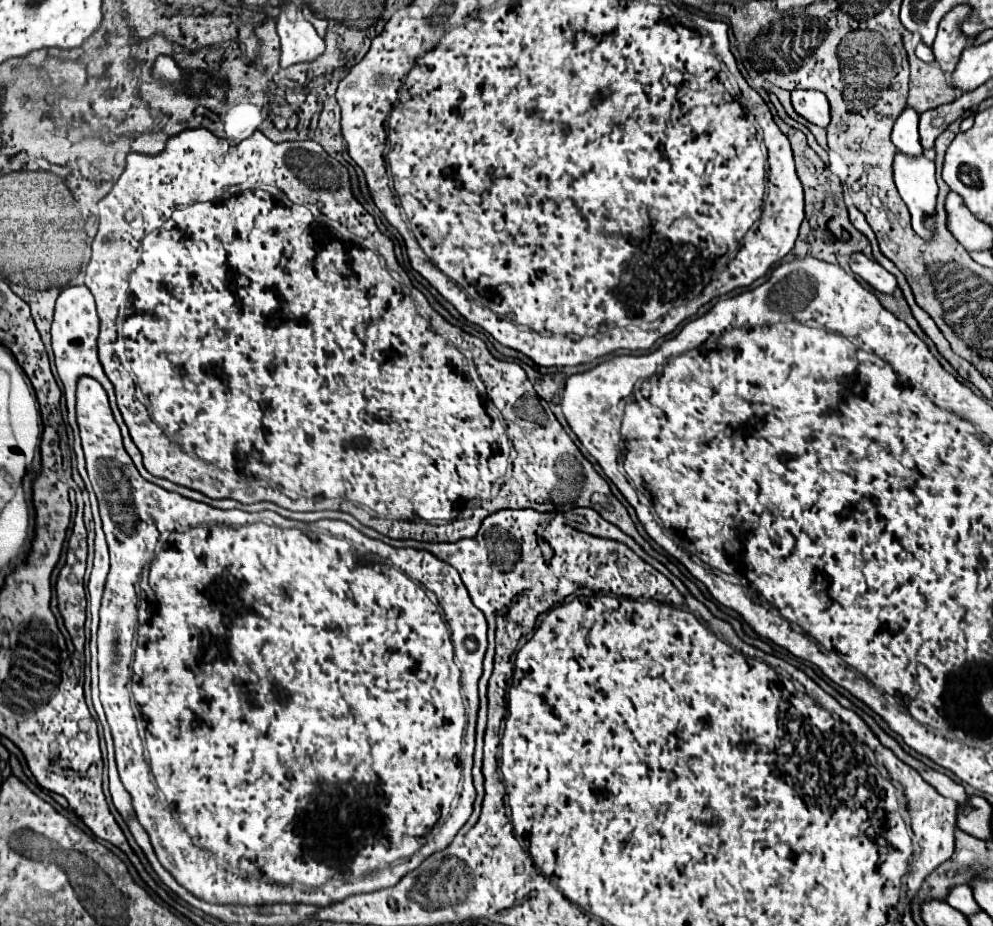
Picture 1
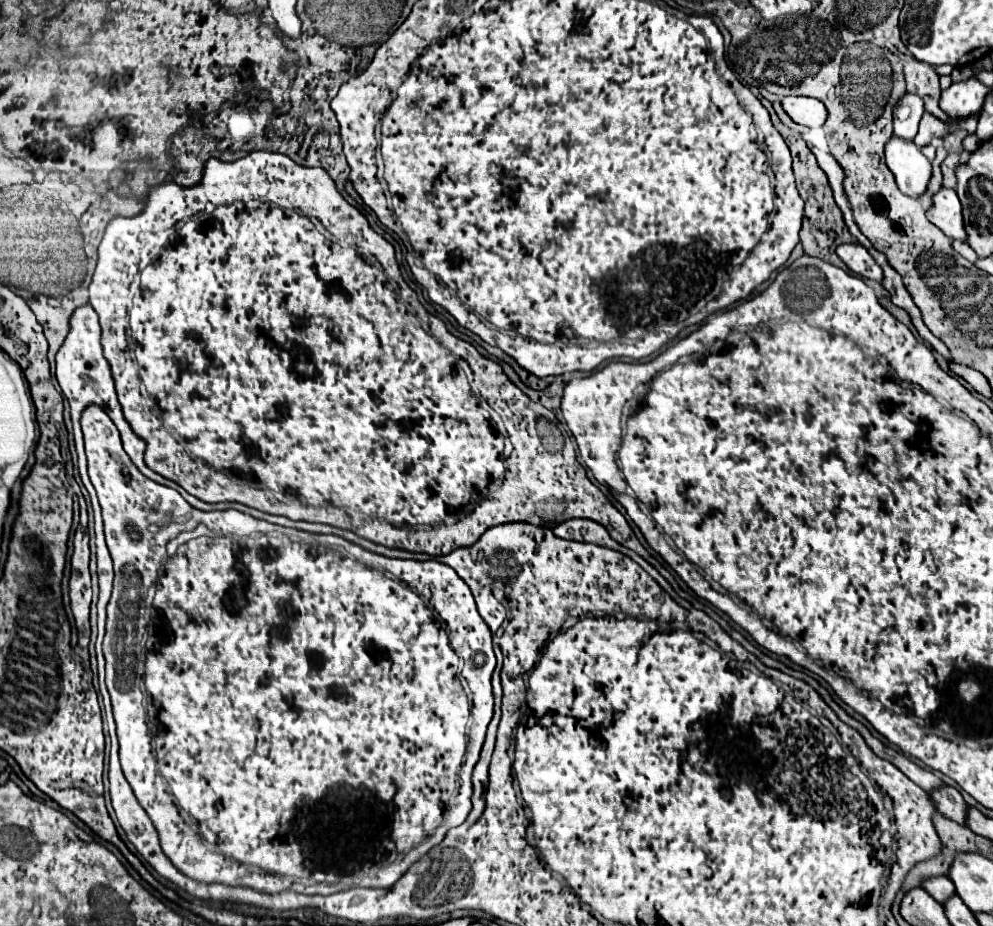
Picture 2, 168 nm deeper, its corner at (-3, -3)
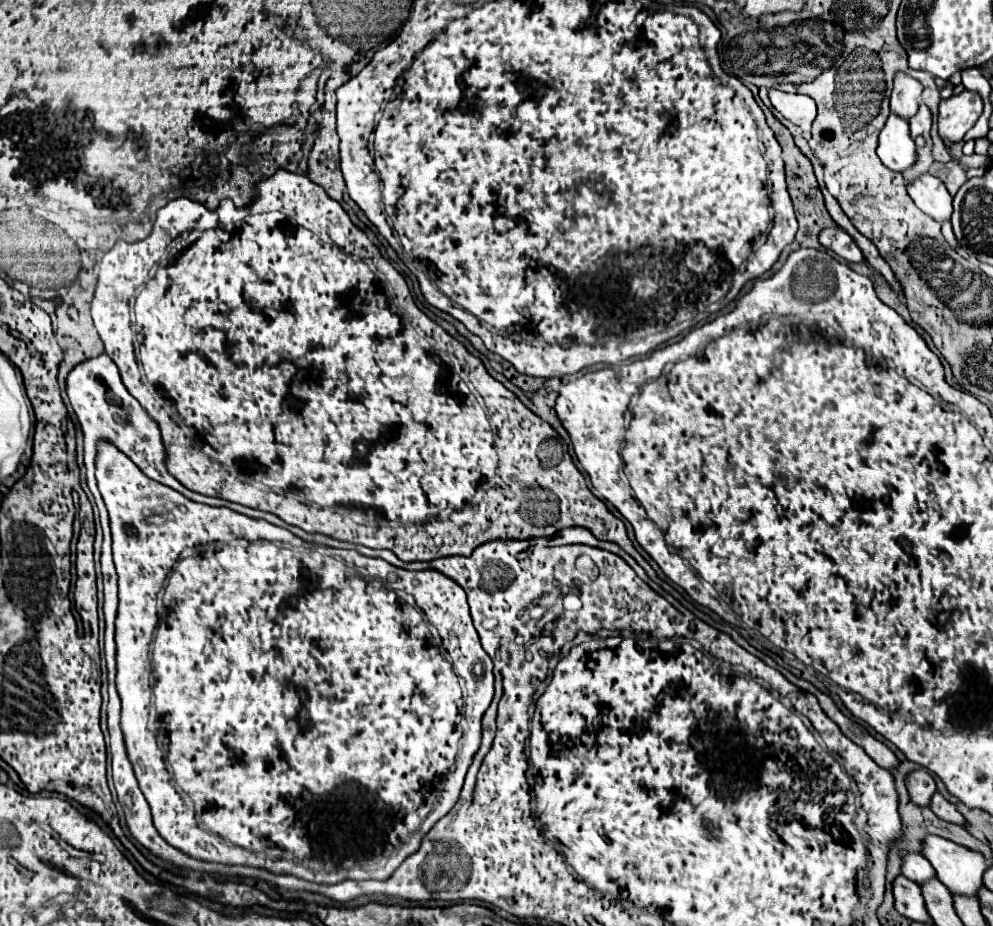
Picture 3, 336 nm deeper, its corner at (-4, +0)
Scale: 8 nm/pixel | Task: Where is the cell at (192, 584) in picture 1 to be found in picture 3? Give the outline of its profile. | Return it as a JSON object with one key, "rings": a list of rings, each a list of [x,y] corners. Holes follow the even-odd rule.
{"rings":[[[107,439],[97,441],[95,477],[111,519],[113,561],[119,575],[115,683],[121,697],[121,731],[129,761],[151,807],[153,823],[159,835],[193,859],[259,867],[269,873],[295,875],[321,885],[333,885],[345,879],[389,879],[405,857],[419,849],[429,829],[457,805],[465,773],[481,745],[483,713],[493,699],[493,663],[481,647],[479,635],[473,627],[463,587],[447,575],[441,575],[441,571],[405,571],[383,559],[365,557],[357,551],[308,543],[291,531],[275,527],[263,519],[251,519],[225,507],[209,507],[189,501],[175,489],[143,475],[143,471]],[[193,545],[203,545],[203,551],[195,557],[179,561],[177,569],[171,573],[171,585],[163,595],[167,615],[163,615],[163,621],[157,623],[157,593],[163,587],[165,575],[169,575],[173,563],[179,559],[179,553]]]}

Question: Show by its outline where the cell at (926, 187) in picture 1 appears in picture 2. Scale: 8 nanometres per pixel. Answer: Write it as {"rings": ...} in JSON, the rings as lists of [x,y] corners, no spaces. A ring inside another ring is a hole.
{"rings":[[[892,136],[886,142],[884,158],[898,188],[910,198],[920,198],[932,176],[930,160],[920,152],[920,148],[904,138]]]}

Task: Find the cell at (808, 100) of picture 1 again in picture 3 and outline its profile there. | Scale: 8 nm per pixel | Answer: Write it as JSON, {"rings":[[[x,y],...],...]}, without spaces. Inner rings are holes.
{"rings":[[[769,91],[769,99],[773,103],[773,107],[791,123],[803,127],[805,131],[811,129],[813,119],[817,117],[817,107],[815,101],[807,95],[799,95],[799,93],[783,93],[783,91]]]}

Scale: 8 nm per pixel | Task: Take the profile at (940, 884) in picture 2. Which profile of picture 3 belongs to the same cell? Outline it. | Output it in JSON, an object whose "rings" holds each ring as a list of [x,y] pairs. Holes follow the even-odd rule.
{"rings":[[[903,853],[905,863],[903,863],[903,875],[915,883],[925,883],[929,879],[935,879],[935,871],[933,867],[927,863],[927,859],[923,855],[915,855],[915,853]]]}

